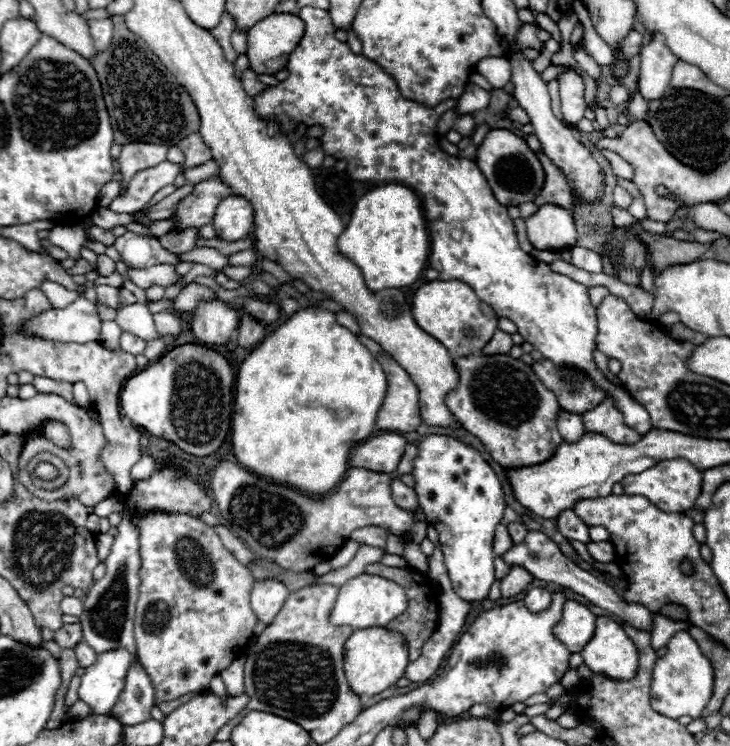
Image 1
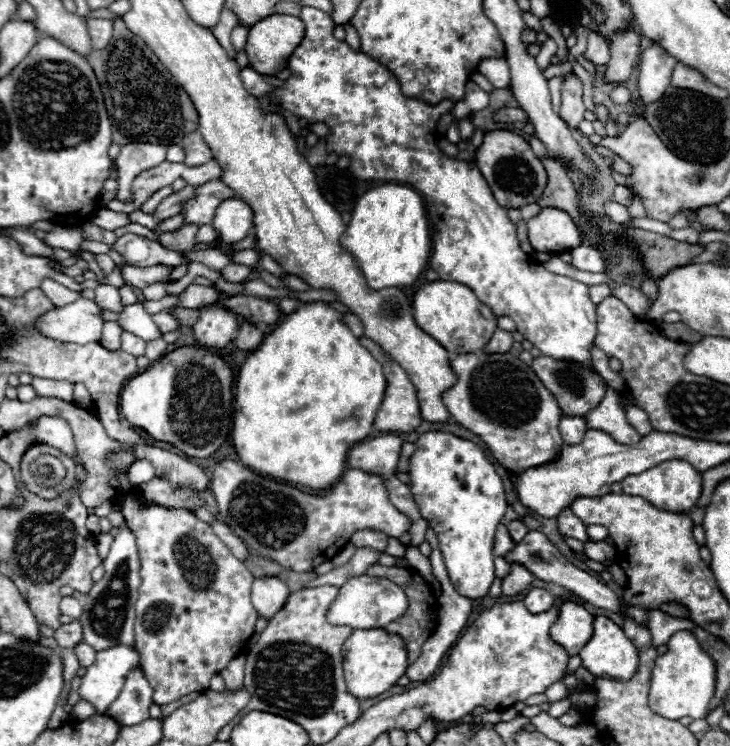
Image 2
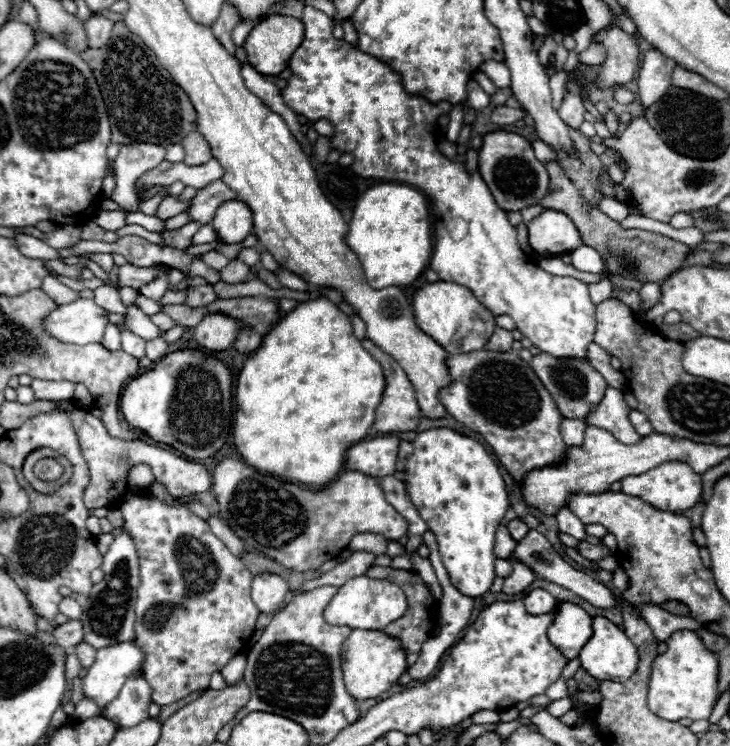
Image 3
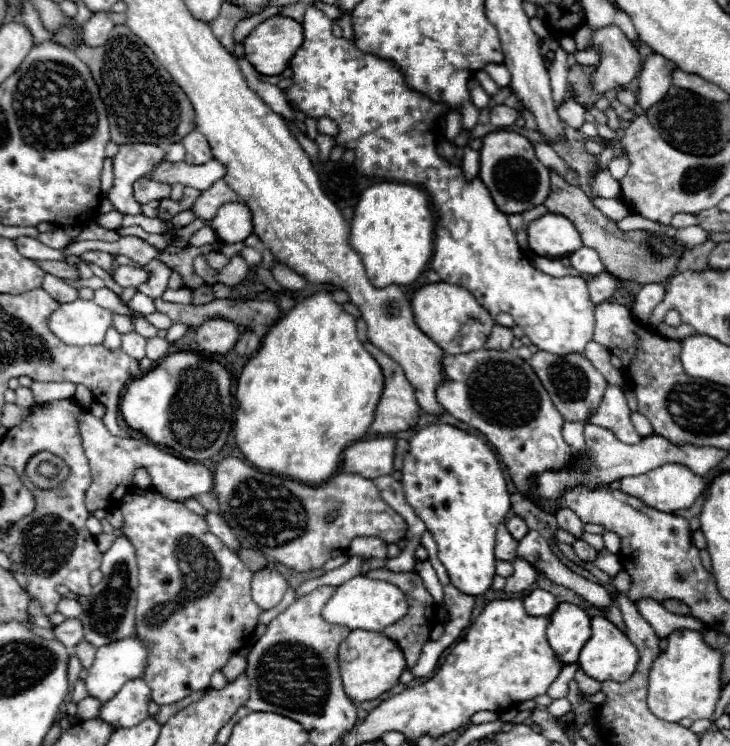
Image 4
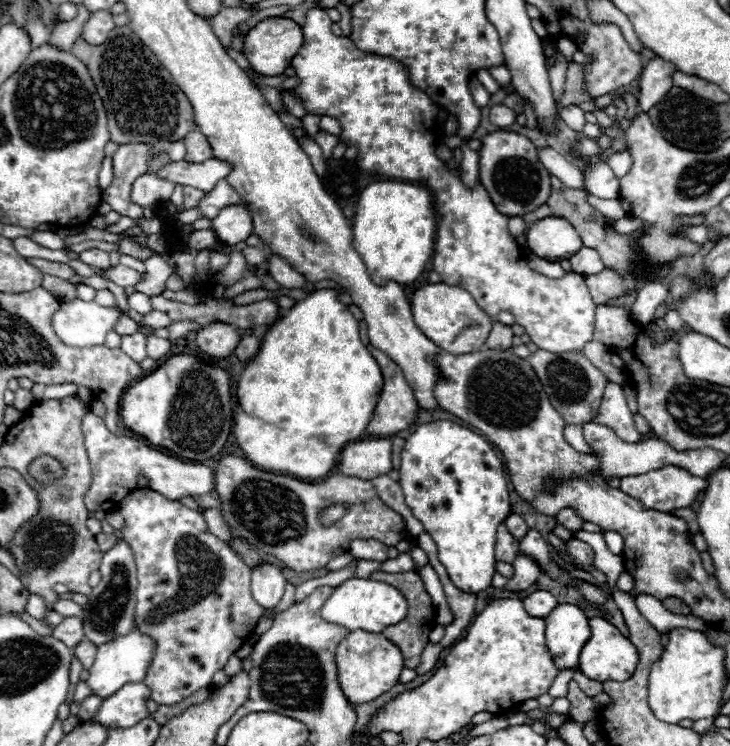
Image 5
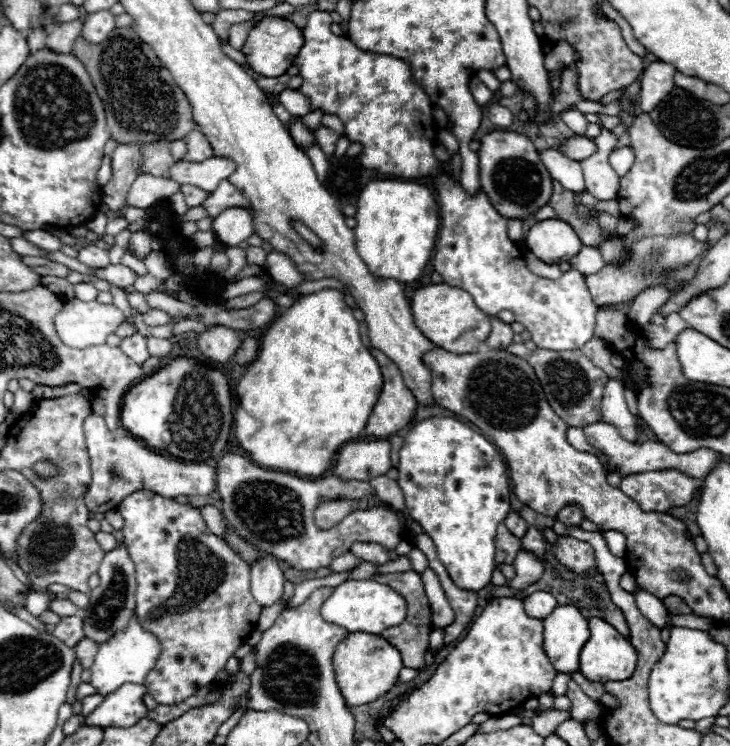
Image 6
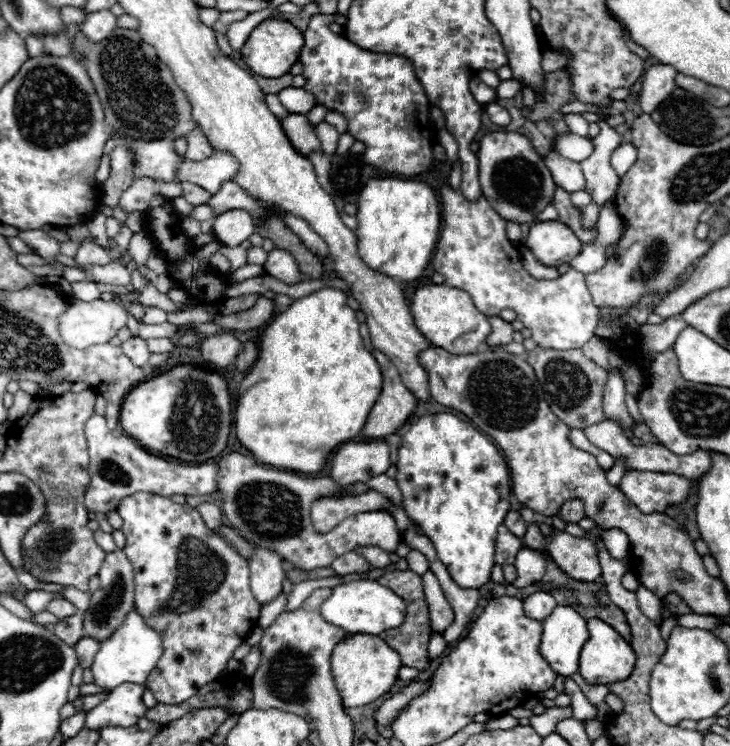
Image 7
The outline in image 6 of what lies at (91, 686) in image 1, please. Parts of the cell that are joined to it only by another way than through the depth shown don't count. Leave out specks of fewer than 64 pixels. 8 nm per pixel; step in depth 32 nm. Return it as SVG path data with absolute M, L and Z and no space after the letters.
M134 614L126 626L126 630L114 634L114 638L110 638L108 642L102 642L98 648L98 654L94 658L94 664L90 668L92 672L92 680L90 684L94 688L98 688L98 694L108 696L110 692L114 692L118 686L126 684L126 682L136 682L136 684L144 684L146 674L152 670L156 658L160 654L160 642L158 638L144 630L138 616Z

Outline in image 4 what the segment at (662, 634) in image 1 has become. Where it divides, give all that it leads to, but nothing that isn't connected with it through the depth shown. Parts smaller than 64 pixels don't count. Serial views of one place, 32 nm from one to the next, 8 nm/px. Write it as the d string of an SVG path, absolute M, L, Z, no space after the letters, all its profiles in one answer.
M638 600L636 602L640 614L652 624L652 628L656 630L656 634L660 638L666 638L670 632L678 630L678 628L692 628L692 630L704 630L706 626L694 618L694 616L674 616L672 612L668 612L658 600Z

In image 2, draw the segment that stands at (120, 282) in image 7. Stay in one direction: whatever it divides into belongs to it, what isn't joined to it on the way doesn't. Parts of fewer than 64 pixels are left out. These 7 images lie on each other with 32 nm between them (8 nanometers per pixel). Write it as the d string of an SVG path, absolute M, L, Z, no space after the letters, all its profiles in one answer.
M124 266L122 268L122 280L124 284L136 286L136 288L144 288L152 282L160 282L160 280L168 280L172 272L172 266L150 266L150 268L136 268L136 266Z

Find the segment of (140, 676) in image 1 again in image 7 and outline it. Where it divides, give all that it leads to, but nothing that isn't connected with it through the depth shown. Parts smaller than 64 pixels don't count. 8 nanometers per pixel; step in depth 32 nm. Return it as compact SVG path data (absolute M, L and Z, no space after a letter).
M118 686L118 690L112 690L102 704L98 704L86 714L84 728L98 730L104 726L134 726L140 718L146 716L142 692L144 686Z

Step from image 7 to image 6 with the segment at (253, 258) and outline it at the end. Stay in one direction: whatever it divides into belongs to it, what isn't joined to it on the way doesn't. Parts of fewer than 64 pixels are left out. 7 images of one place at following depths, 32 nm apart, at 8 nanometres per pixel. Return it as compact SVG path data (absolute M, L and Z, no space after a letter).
M250 246L250 248L246 248L246 260L248 260L248 264L264 266L264 262L266 262L266 252L264 252L262 248L258 248L258 246Z

